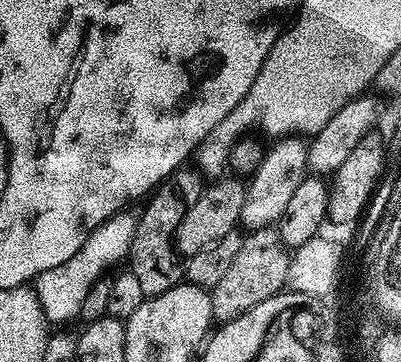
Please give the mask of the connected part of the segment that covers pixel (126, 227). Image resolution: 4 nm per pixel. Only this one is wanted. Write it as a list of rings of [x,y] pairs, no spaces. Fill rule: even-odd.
[[[131,211],[115,213],[101,227],[97,227],[85,239],[81,251],[73,255],[73,259],[65,259],[61,267],[53,267],[35,278],[33,288],[37,295],[43,314],[48,322],[75,321],[81,311],[81,303],[85,303],[85,295],[95,286],[96,281],[104,276],[106,269],[114,270],[118,261],[126,262],[131,252],[133,235],[135,234],[136,214]]]

